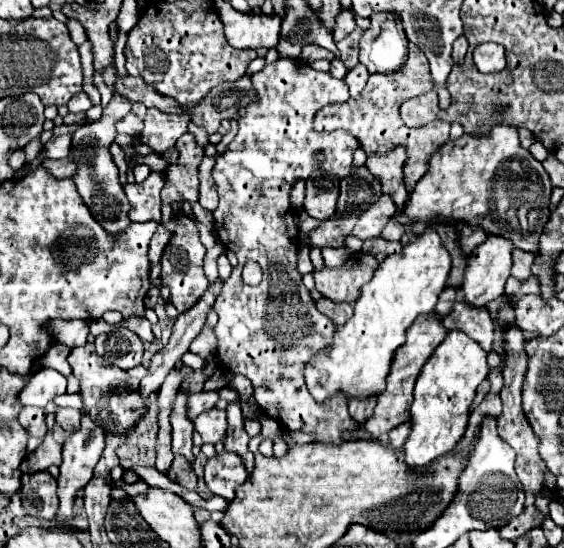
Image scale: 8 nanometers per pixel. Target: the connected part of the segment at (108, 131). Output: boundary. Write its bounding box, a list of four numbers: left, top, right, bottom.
[71,94,131,234]

